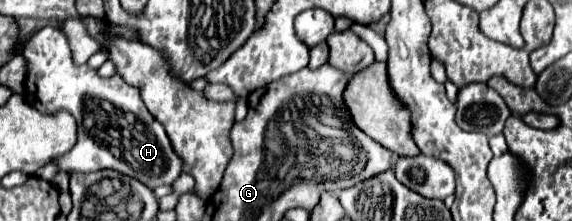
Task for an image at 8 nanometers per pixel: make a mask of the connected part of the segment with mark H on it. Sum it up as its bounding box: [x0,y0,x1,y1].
[23,27,181,189]

